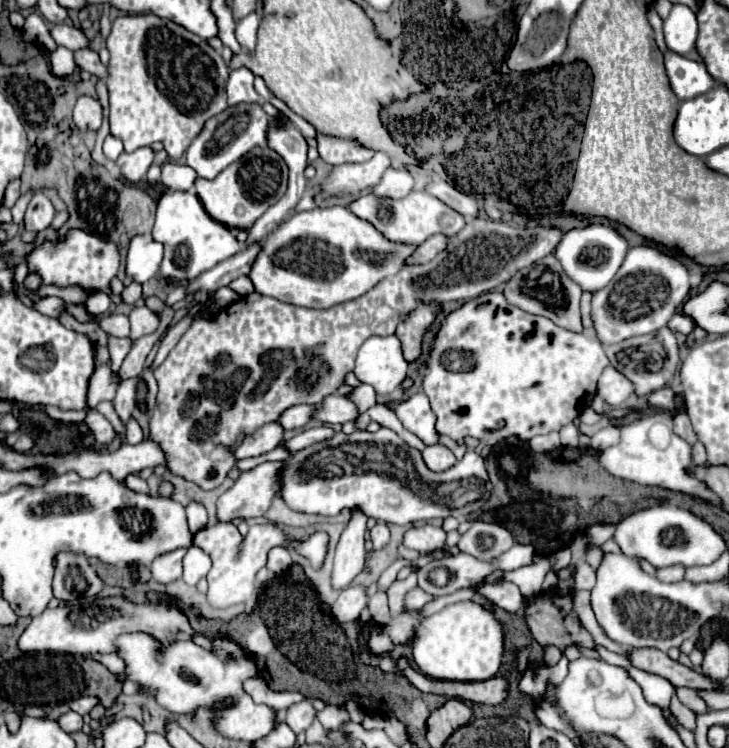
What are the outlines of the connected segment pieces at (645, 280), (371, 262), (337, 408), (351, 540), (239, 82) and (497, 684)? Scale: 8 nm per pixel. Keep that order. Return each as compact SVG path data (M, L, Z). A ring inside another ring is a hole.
M640 245L626 253L622 267L616 271L614 279L602 289L592 293L592 323L594 333L602 345L620 343L622 339L630 339L636 335L656 333L658 329L666 327L680 305L688 299L690 283L686 267L676 259L676 255L662 251L656 245ZM624 309L652 309L646 315L636 319L622 319Z
M316 207L288 217L264 239L262 251L250 269L250 279L262 295L298 307L328 309L352 301L380 279L396 275L412 251L410 245L388 241L348 207Z
M334 393L334 395L328 395L320 405L318 405L318 415L314 415L314 419L320 419L322 423L346 423L346 421L354 421L358 417L358 411L356 411L356 405Z
M358 509L352 511L352 521L346 525L334 555L332 589L340 591L348 587L356 575L364 569L366 561L366 515Z
M246 67L230 71L230 79L226 85L228 103L230 105L234 105L234 103L258 103L260 95L256 93L252 81L254 81L254 75Z
M426 677L426 679L422 679L418 689L422 693L460 697L470 703L498 705L508 695L508 679L506 677L492 677L488 681L478 681L478 683L460 683L460 681L434 681L434 679Z

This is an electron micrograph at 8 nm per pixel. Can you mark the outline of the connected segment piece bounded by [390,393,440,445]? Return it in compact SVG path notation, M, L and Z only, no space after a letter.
M424 393L412 395L408 401L402 401L398 405L390 405L402 425L420 437L424 445L438 445L440 443L440 433L436 431L436 415L430 409L430 401L426 399Z

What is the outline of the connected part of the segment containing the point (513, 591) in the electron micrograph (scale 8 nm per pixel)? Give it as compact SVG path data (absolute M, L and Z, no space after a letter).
M504 581L504 583L498 583L498 585L486 583L486 585L482 585L480 593L484 597L488 597L494 605L506 609L508 613L516 613L524 603L524 597L522 597L520 589L510 581Z

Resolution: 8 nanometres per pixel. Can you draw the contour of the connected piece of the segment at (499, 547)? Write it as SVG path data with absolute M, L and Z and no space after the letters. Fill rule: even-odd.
M476 521L476 523L460 537L458 549L460 549L462 553L474 555L476 559L490 561L490 559L498 557L500 553L508 551L512 545L514 545L514 539L512 539L512 535L510 535L508 529L504 529L502 525Z

